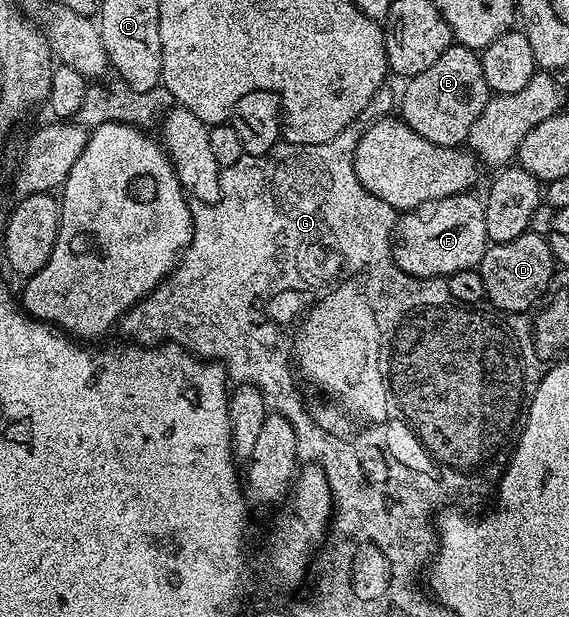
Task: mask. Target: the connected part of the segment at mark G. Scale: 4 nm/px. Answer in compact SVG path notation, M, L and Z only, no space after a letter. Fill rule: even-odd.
M352 125L337 133L333 141L321 145L279 141L271 151L261 156L244 154L237 165L222 168L219 172L221 197L210 209L200 210L203 212L195 215L191 244L183 252L175 270L141 302L130 307L121 320L121 328L131 338L128 340L132 344L158 347L168 343L200 359L222 363L223 370L236 384L251 383L261 389L268 408L293 425L297 433L300 460L323 470L333 500L333 518L325 543L327 552L323 560L317 563L317 569L323 572L323 591L331 591L331 587L343 587L343 591L352 588L355 593L362 592L366 581L371 579L371 575L364 575L362 571L379 571L383 579L375 579L375 583L411 583L407 575L411 575L415 567L426 568L434 560L437 554L437 531L434 526L427 527L427 515L433 514L438 507L447 509L452 505L463 505L459 503L467 503L470 499L483 499L490 491L492 494L511 460L507 443L511 443L511 431L515 431L511 401L504 407L491 407L491 387L475 387L475 383L471 383L471 355L455 355L455 327L463 331L463 323L467 323L467 331L471 331L471 317L475 311L470 306L456 304L446 278L418 279L395 264L393 236L397 212L385 205L381 197L373 197L373 193L369 193L361 181L357 181L355 150L360 134L360 128ZM371 303L391 303L391 307L399 307L399 331L395 331L395 327L387 327L387 335L391 335L391 355L395 355L395 391L389 391L389 379L383 379L383 375L371 375L371 371L363 375L363 371L359 371L363 363L375 363L375 359L383 359L383 355L375 355L375 311L371 311ZM307 355L335 355L335 363L339 363L339 367L355 367L355 375L347 371L347 379L335 379L335 375L339 375L339 367L287 367L287 363L295 363L295 359L307 359Z

